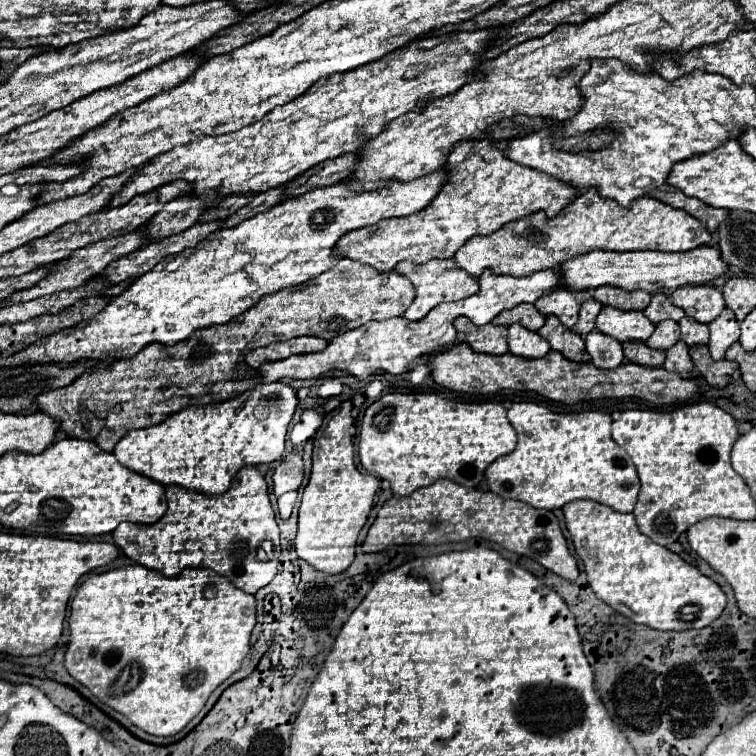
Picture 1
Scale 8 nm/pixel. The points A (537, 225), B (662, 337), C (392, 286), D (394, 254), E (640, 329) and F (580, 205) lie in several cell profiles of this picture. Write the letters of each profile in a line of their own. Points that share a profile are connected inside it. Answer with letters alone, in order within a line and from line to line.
A F
B
C
D
E

